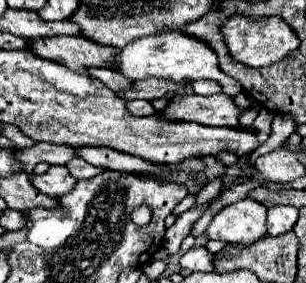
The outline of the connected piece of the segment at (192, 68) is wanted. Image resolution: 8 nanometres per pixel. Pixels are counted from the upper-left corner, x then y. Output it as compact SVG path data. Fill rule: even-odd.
M172 31L168 35L156 35L156 37L140 37L138 41L130 41L130 45L116 51L114 63L110 67L130 81L140 81L148 77L166 79L174 83L196 81L196 79L216 79L222 85L222 91L230 97L242 91L242 87L234 87L234 81L218 69L216 53L206 43L178 31Z

